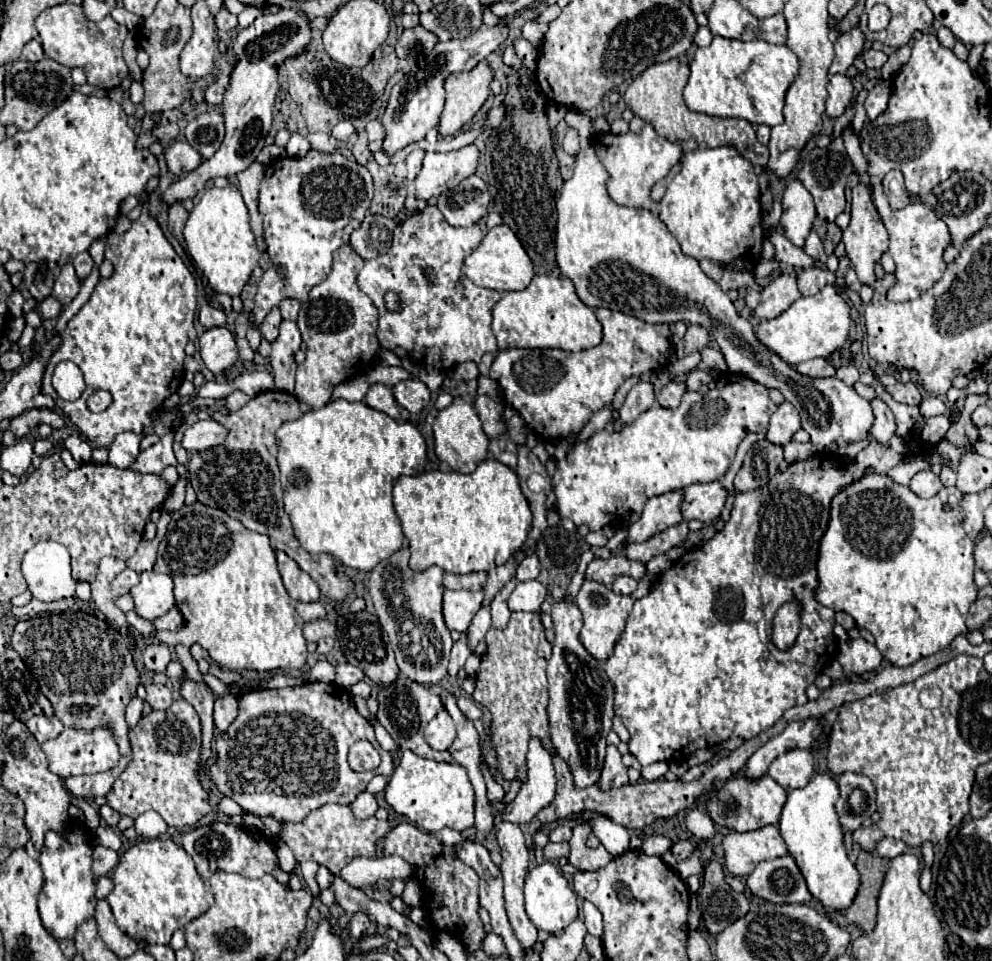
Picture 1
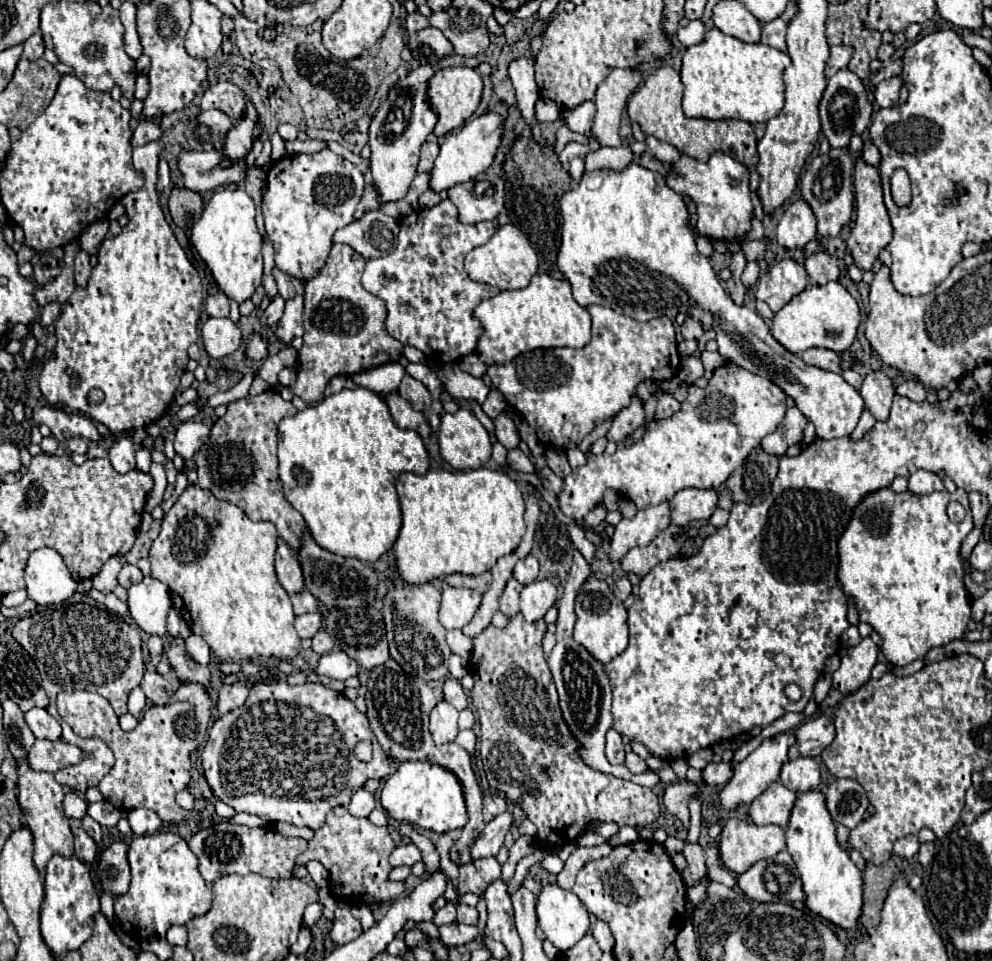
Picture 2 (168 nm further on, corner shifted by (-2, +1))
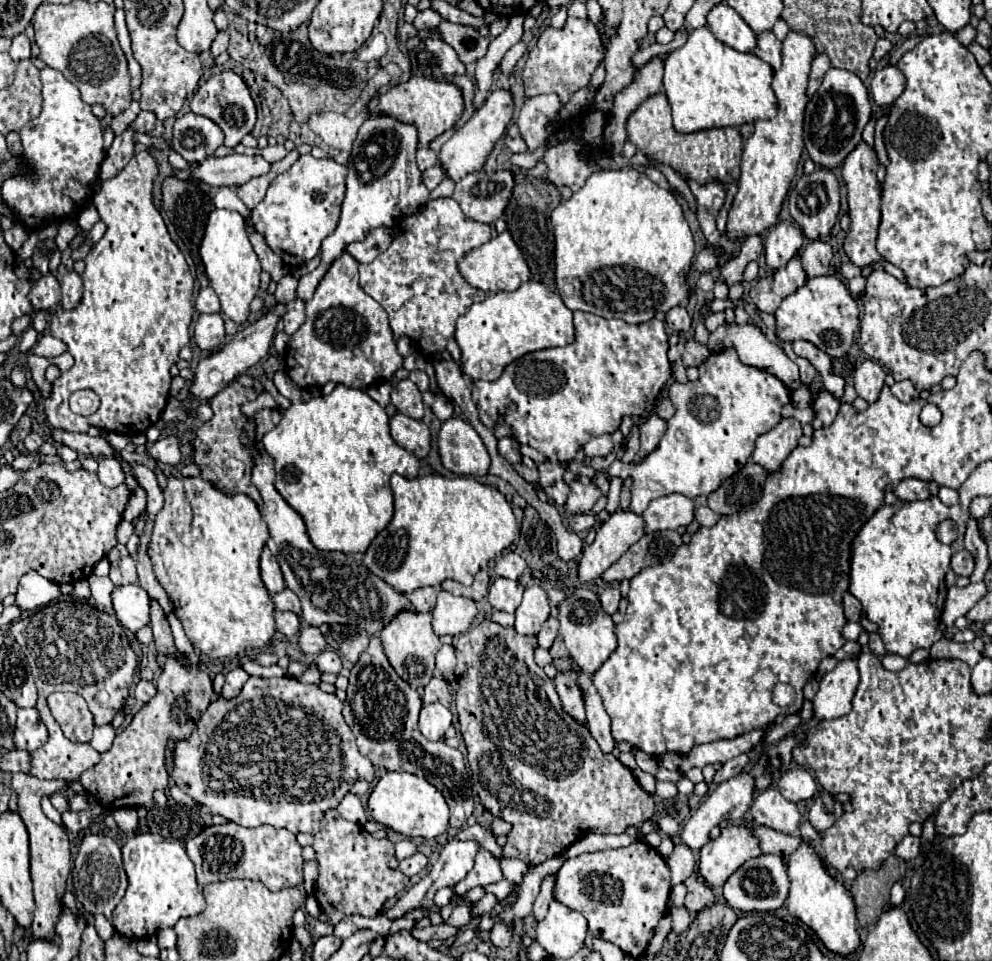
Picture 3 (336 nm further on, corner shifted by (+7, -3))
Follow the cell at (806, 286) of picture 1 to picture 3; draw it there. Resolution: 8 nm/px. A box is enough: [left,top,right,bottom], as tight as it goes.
[799,240,833,278]

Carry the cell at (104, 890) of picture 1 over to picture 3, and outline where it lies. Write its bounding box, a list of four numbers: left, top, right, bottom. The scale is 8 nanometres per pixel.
[93,914,115,940]

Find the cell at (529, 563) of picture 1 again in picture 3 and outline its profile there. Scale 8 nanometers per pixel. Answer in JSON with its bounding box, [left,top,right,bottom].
[495,552,527,580]

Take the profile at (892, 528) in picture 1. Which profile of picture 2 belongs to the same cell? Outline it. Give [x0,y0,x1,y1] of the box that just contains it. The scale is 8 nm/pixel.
[838,488,974,666]

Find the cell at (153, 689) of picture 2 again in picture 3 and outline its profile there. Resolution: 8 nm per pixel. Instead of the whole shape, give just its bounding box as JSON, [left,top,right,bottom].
[135,680,157,702]

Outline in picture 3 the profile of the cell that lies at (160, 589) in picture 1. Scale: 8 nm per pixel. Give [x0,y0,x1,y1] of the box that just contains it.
[111,584,151,632]

